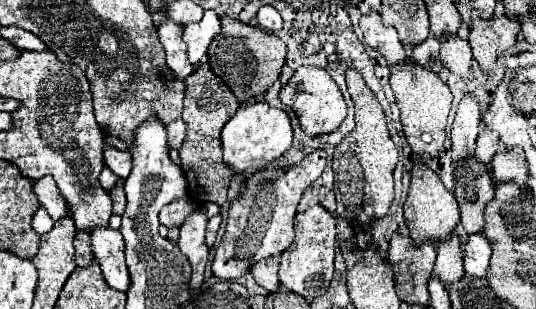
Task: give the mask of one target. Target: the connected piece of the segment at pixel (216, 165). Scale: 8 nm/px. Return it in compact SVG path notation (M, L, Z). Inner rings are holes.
M200 65L192 75L186 77L186 95L184 95L184 113L182 119L188 127L184 145L180 147L180 159L182 169L188 179L188 191L190 197L196 203L216 203L222 205L226 201L228 183L232 179L232 171L222 161L222 143L220 143L220 131L224 123L238 111L240 103L230 91L230 87L212 73L210 65Z

